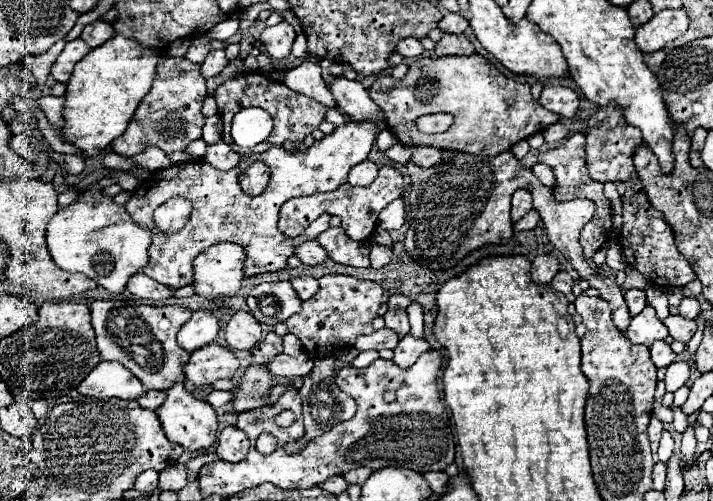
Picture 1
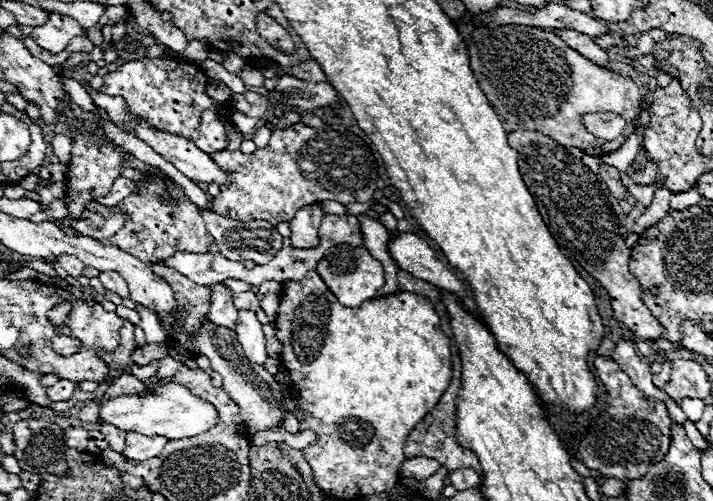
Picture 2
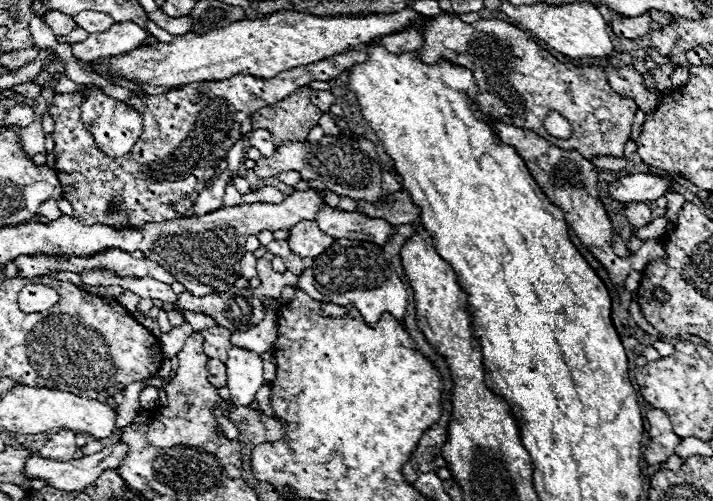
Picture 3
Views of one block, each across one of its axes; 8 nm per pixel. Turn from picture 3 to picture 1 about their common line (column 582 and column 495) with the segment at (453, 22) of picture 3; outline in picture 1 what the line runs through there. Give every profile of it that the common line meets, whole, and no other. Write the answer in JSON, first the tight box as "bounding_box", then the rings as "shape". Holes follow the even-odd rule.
{"bounding_box":[370,56,560,156],"shape":[[[444,56],[444,58],[418,58],[410,64],[408,74],[404,80],[394,80],[392,76],[380,76],[372,88],[370,98],[384,110],[384,116],[388,120],[390,132],[404,144],[404,146],[430,146],[440,150],[452,150],[452,152],[468,152],[474,156],[498,156],[502,152],[508,152],[516,142],[544,132],[548,126],[556,124],[560,120],[558,114],[546,112],[538,102],[532,102],[530,86],[518,84],[504,74],[500,74],[498,68],[494,68],[484,56]],[[426,112],[450,112],[454,114],[454,124],[444,134],[424,134],[418,131],[416,120],[418,116]]]}

